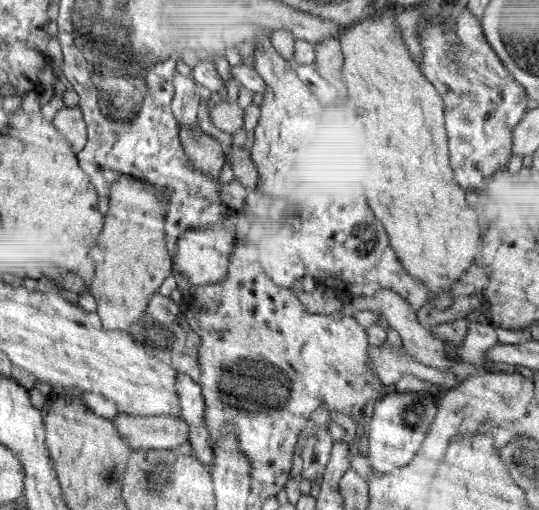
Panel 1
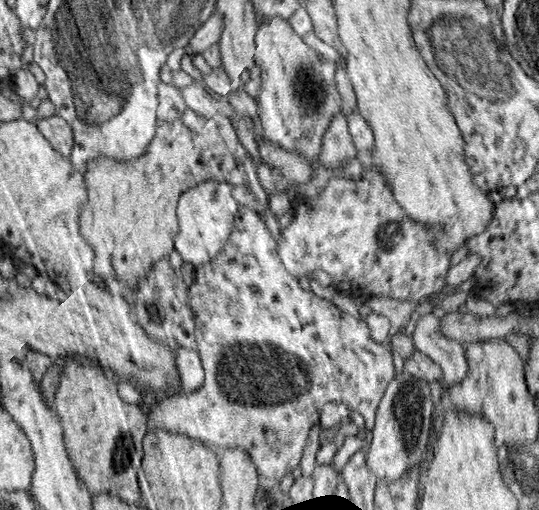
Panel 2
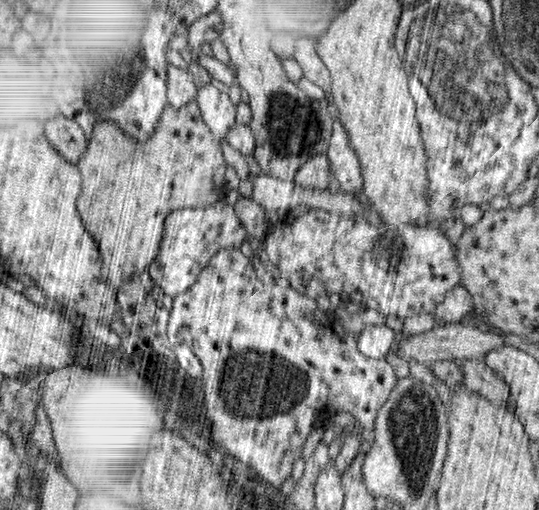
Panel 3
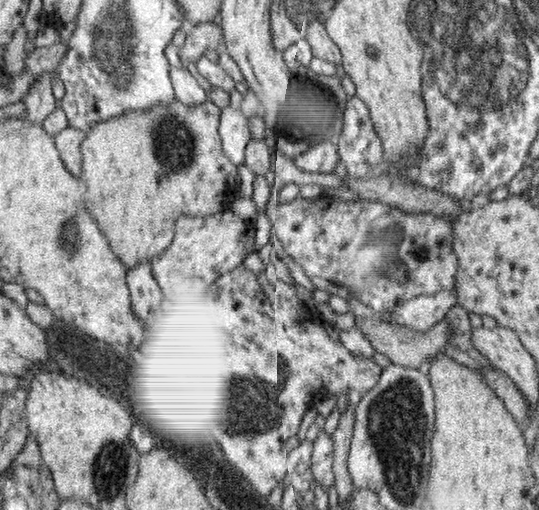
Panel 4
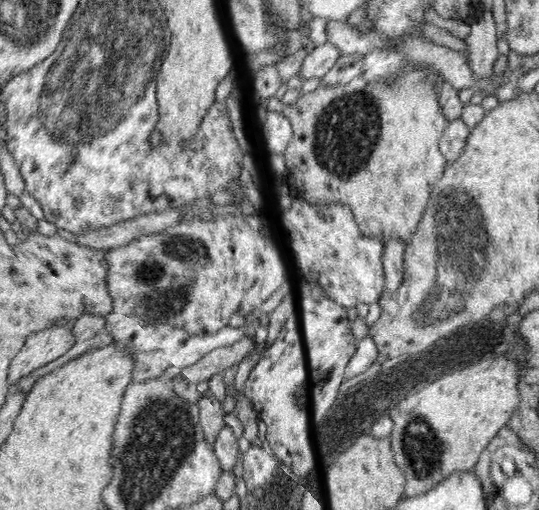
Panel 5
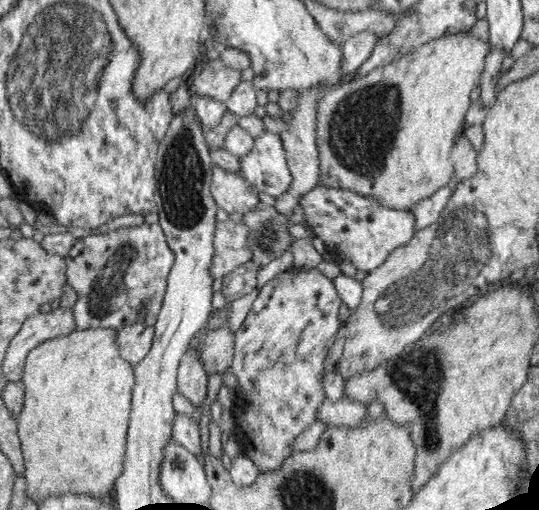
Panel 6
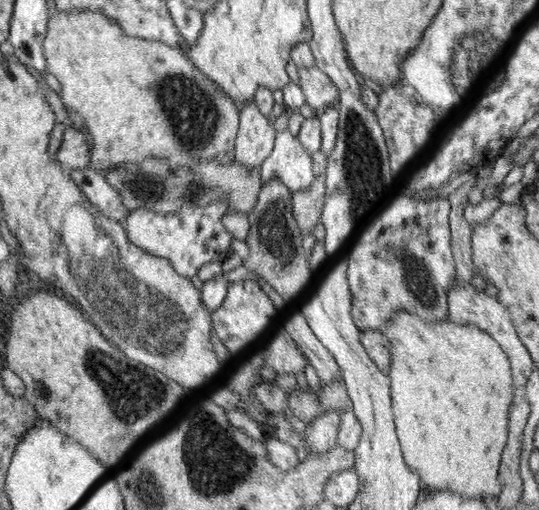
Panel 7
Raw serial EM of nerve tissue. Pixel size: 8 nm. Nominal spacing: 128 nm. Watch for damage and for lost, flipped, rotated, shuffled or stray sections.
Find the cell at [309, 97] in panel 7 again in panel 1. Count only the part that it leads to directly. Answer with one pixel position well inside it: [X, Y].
[328, 55]

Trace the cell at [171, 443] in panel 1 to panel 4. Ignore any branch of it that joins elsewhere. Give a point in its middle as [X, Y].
[260, 397]

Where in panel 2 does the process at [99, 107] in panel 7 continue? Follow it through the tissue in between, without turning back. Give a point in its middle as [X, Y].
[126, 196]

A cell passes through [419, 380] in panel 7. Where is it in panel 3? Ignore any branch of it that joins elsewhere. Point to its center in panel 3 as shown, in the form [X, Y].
[487, 494]

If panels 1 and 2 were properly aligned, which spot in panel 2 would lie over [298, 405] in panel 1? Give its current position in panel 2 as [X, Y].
[312, 392]

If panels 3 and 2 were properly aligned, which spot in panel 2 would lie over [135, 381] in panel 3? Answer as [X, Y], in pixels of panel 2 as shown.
[136, 369]

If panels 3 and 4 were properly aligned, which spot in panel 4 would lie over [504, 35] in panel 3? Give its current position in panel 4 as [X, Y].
[514, 12]

